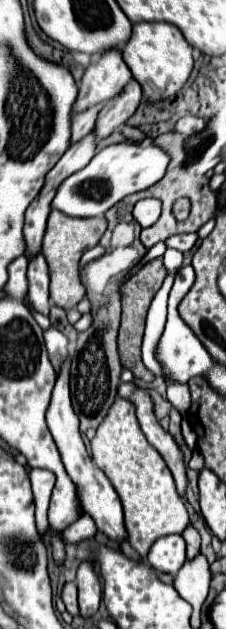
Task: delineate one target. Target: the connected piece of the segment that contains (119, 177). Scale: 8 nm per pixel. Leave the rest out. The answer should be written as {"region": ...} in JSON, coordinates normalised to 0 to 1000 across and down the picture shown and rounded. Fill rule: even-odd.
{"region":[[[611,227],[478,231],[451,240],[434,240],[372,269],[310,278],[265,294],[265,304],[248,307],[230,329],[310,345],[460,342],[487,329],[504,329],[558,310],[584,310],[602,304],[655,300],[681,291],[699,291],[726,281],[743,259],[752,259],[752,250],[690,231],[611,231]]]}

